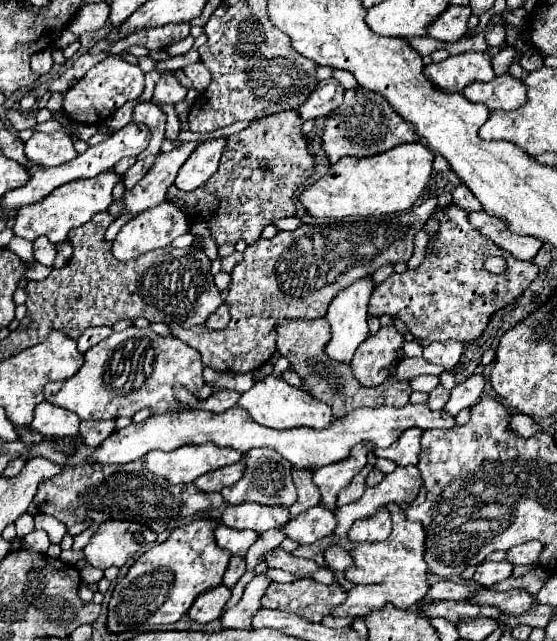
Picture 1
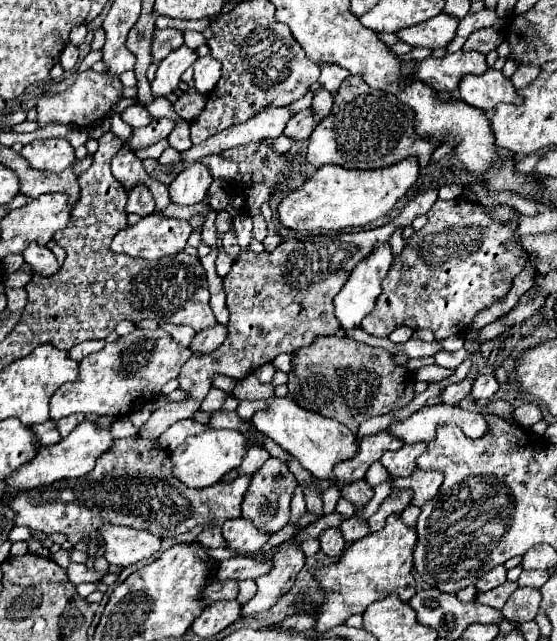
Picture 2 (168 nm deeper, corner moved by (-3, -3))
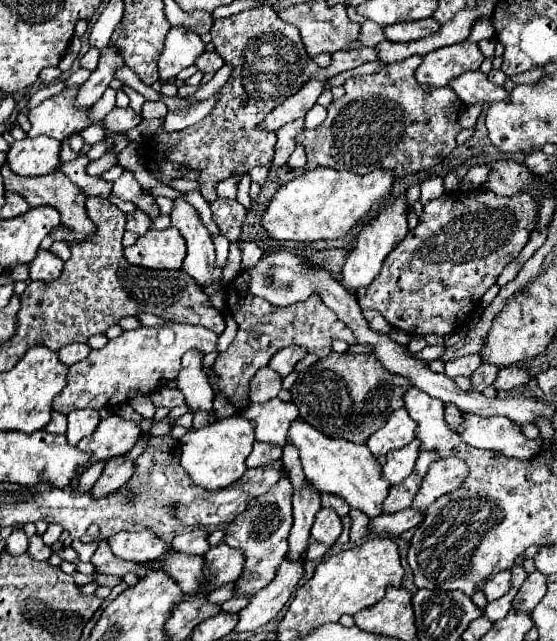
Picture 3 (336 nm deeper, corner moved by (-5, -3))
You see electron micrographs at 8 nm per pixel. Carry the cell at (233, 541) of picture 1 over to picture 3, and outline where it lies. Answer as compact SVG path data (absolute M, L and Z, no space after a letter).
M194 529L194 531L178 533L172 541L172 547L188 555L204 555L208 553L208 531Z

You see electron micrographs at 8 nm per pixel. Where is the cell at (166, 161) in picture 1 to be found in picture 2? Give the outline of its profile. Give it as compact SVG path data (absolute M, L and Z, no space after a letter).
M290 105L286 107L268 107L262 113L256 113L250 121L232 125L230 129L224 129L222 133L216 133L214 137L206 139L200 145L194 145L192 149L182 153L182 159L188 161L198 161L200 157L212 155L212 153L222 153L224 149L232 149L236 145L248 145L248 143L258 143L268 137L280 137L288 119L294 113L290 111Z

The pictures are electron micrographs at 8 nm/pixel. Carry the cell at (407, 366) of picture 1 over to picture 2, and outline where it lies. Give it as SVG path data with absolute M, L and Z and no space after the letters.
M430 365L430 367L422 367L418 369L418 373L414 373L418 381L426 381L426 383L440 383L444 379L448 379L450 375L454 375L454 371L438 367L438 365Z

